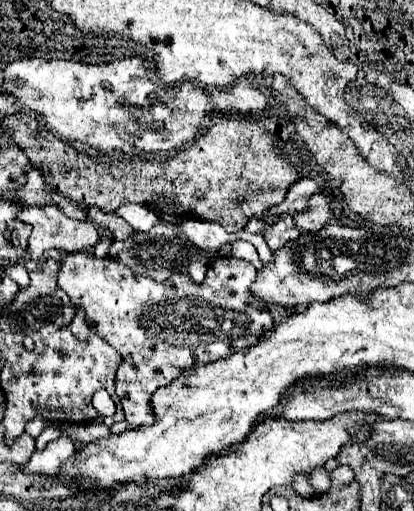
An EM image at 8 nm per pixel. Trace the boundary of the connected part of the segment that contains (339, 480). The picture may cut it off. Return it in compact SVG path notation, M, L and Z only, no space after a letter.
M338 466L336 470L330 472L330 482L332 482L332 488L342 488L346 484L350 484L354 480L354 472L346 466Z

